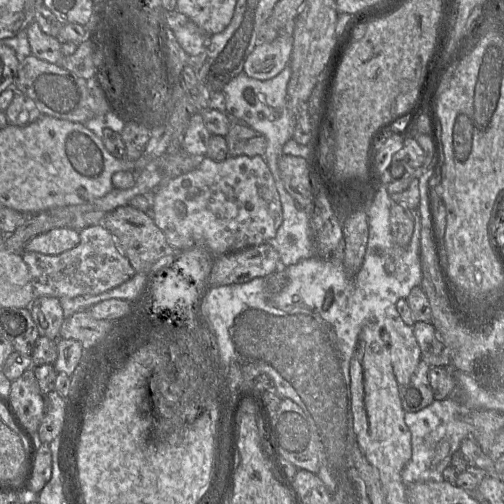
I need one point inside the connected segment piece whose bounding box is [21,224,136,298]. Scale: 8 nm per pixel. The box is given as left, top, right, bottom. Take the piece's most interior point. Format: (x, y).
(96, 265)

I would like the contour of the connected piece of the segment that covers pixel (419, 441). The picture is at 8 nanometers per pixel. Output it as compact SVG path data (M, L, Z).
M457 398L435 400L418 412L406 412L405 423L411 432L412 456L402 471L404 484L424 481L444 481L443 471L463 439L472 436L473 426L465 421L465 407Z

